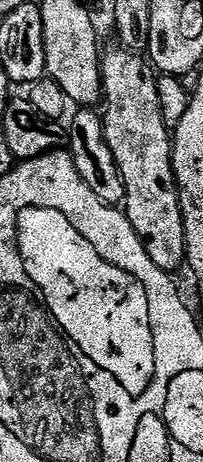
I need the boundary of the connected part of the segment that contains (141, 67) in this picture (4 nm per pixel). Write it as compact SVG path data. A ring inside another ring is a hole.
M118 50L104 52L101 61L101 87L103 108L105 107L105 140L115 157L125 186L123 210L139 241L143 241L147 257L151 257L151 261L155 261L159 269L177 273L187 263L185 226L177 178L173 172L171 129L163 121L159 79L144 54Z

